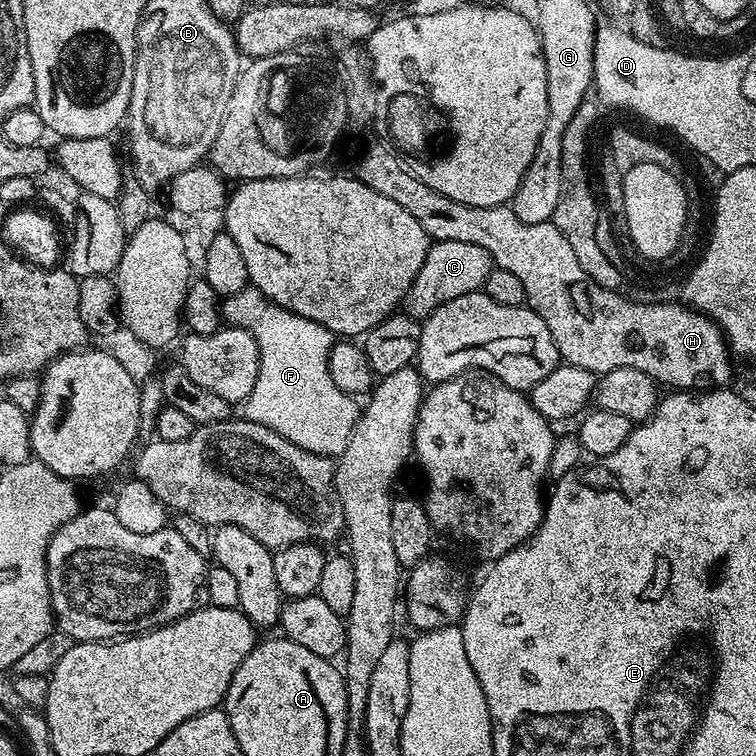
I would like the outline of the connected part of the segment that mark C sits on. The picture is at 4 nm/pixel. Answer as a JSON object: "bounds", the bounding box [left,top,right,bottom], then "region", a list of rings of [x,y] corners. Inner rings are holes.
{"bounds":[403,240,493,322],"region":[[[437,240],[429,247],[426,262],[422,262],[422,270],[418,270],[418,278],[414,278],[410,290],[404,296],[403,311],[412,319],[423,322],[430,314],[434,314],[434,310],[438,310],[438,306],[442,306],[454,298],[462,298],[462,294],[481,291],[493,267],[490,254],[482,246],[474,246],[471,242]]]}

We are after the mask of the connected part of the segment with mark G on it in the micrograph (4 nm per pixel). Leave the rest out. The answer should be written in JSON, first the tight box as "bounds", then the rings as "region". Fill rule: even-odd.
{"bounds":[510,26,594,222],"region":[[[541,26],[540,45],[544,51],[546,62],[546,100],[548,113],[546,126],[542,130],[542,138],[538,138],[538,146],[534,150],[534,158],[530,158],[530,166],[526,166],[526,174],[512,196],[510,206],[522,222],[549,222],[554,214],[554,206],[558,206],[558,198],[562,194],[562,134],[566,134],[566,126],[570,126],[570,118],[578,114],[578,106],[589,99],[594,88],[594,48],[590,46],[588,36],[570,34],[570,30]]]}

